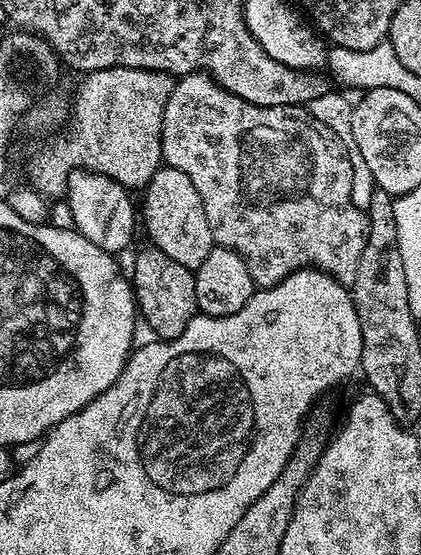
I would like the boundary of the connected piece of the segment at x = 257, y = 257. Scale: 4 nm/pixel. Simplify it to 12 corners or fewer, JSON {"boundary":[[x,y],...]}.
{"boundary":[[197,71],[163,164],[257,286],[351,282],[353,166],[289,110]]}

